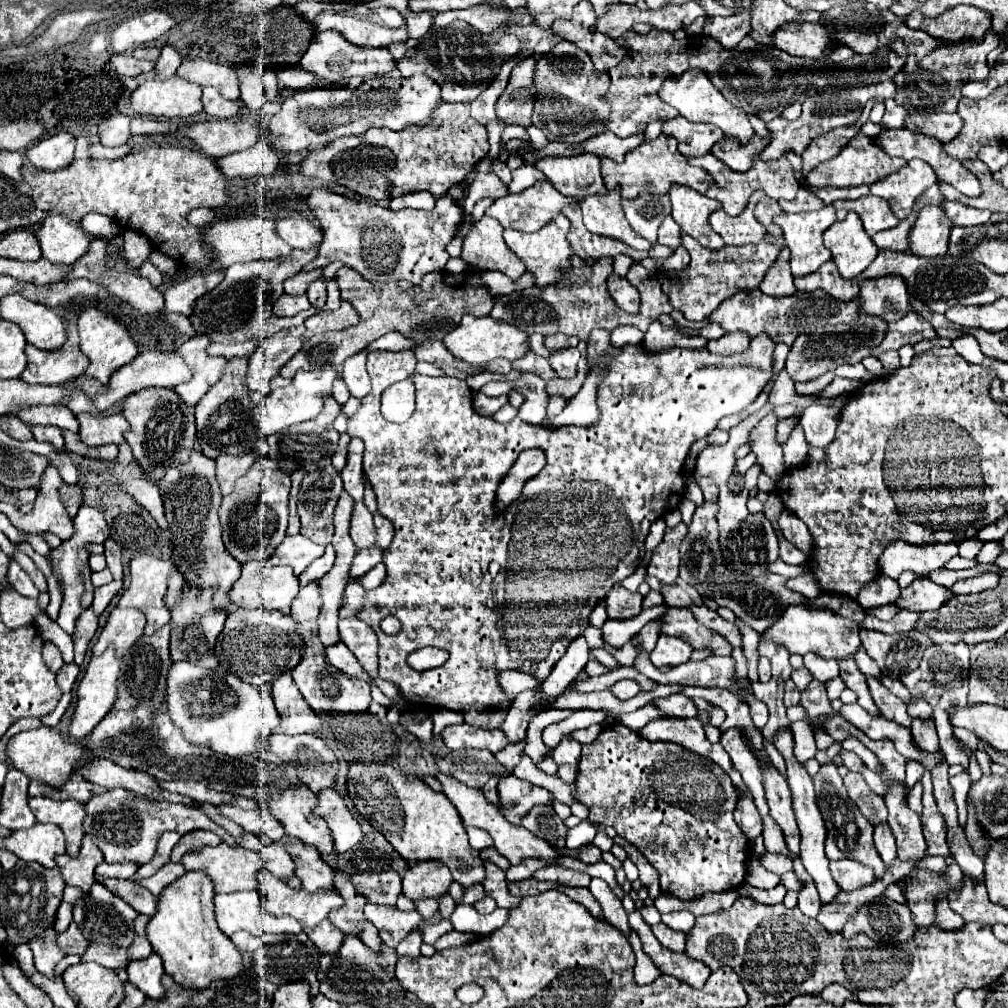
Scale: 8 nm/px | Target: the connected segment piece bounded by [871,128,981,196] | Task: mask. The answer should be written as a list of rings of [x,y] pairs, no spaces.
[[[899,128],[899,130],[885,130],[885,132],[877,134],[877,136],[873,136],[871,140],[873,140],[877,146],[883,146],[883,150],[885,150],[889,156],[899,156],[899,158],[903,158],[903,160],[919,158],[919,160],[927,162],[927,164],[935,170],[935,174],[937,174],[937,178],[939,178],[941,182],[951,184],[955,190],[959,190],[959,192],[965,194],[965,196],[979,196],[979,194],[981,194],[979,180],[977,180],[969,170],[965,170],[959,160],[951,158],[951,156],[943,150],[941,142],[935,140],[935,138],[927,138],[927,136],[923,136],[923,134],[915,134],[915,132],[907,130],[907,128]]]

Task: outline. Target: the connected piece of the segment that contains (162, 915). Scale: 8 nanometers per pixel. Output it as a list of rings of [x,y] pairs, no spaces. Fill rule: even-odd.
[[[187,872],[163,890],[157,902],[157,912],[147,924],[147,936],[153,952],[161,956],[165,972],[183,988],[205,990],[211,982],[235,978],[243,972],[243,958],[239,950],[215,922],[213,898],[215,890],[207,874]]]

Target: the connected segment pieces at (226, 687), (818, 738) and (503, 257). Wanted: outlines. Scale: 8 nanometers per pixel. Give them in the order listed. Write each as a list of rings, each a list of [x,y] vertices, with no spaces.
[[[175,662],[175,664],[171,666],[171,670],[169,670],[169,676],[167,676],[167,692],[169,692],[169,696],[167,696],[167,706],[169,706],[169,716],[171,716],[171,720],[173,720],[173,722],[183,730],[185,738],[187,738],[189,742],[197,744],[197,746],[205,746],[205,748],[209,748],[209,750],[213,750],[213,752],[219,752],[219,754],[225,754],[225,756],[229,756],[229,758],[255,756],[255,754],[257,754],[257,746],[259,746],[259,744],[267,746],[263,740],[265,740],[265,738],[269,738],[269,736],[273,734],[273,730],[279,726],[279,722],[281,722],[279,712],[277,712],[275,702],[273,702],[271,688],[273,688],[273,684],[271,684],[271,682],[267,682],[267,684],[263,684],[263,686],[253,686],[253,684],[243,682],[239,676],[229,674],[229,672],[225,672],[225,670],[203,670],[203,668],[199,668],[199,666],[189,664],[189,662]]]
[[[822,728],[815,731],[814,738],[818,750],[827,749],[834,743],[832,737]]]
[[[483,216],[473,224],[465,236],[461,258],[471,262],[471,266],[503,272],[511,280],[517,280],[525,272],[523,262],[507,248],[501,224],[491,216]]]

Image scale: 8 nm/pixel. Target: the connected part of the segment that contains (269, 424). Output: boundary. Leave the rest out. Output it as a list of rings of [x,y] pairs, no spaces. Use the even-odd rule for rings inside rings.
[[[321,366],[321,368],[309,370],[309,372],[297,372],[289,386],[271,390],[271,394],[265,398],[265,402],[253,410],[259,434],[263,438],[267,438],[269,434],[275,434],[291,424],[299,424],[299,422],[317,418],[319,410],[323,406],[323,398],[329,398],[333,394],[333,382],[337,378],[341,378],[339,366]]]

